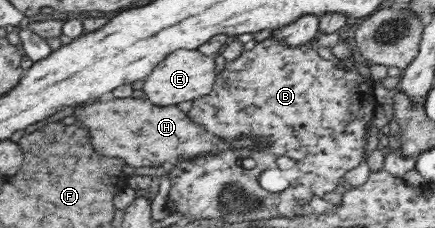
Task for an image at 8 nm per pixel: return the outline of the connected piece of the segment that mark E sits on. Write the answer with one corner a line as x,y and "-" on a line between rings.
181,49
169,53
144,80
144,97
154,105
166,107
178,105
182,101
193,101
208,95
213,88
217,73
214,68
214,57
200,51

